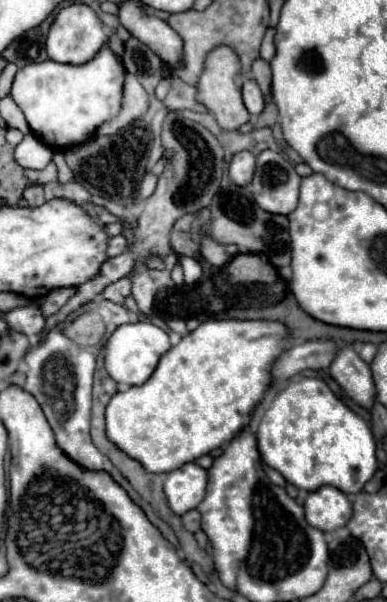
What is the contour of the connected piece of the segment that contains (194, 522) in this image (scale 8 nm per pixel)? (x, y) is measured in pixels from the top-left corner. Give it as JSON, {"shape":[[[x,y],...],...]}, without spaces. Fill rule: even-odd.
{"shape":[[[197,509],[187,511],[187,513],[183,515],[183,525],[185,525],[191,533],[199,531],[199,527],[201,527],[201,517],[199,517],[199,511],[197,511]]]}

